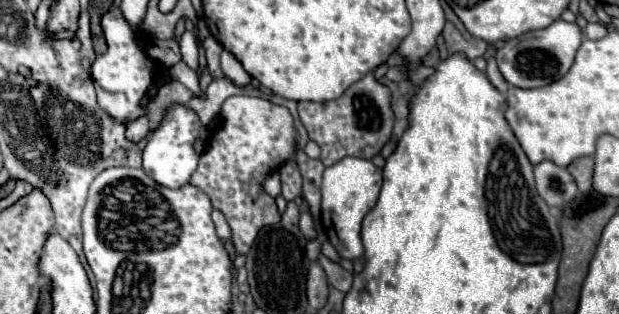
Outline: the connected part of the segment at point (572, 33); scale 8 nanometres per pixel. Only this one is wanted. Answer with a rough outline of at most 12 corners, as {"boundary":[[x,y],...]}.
{"boundary":[[576,23],[508,39],[496,53],[514,87],[562,79],[584,41]]}

